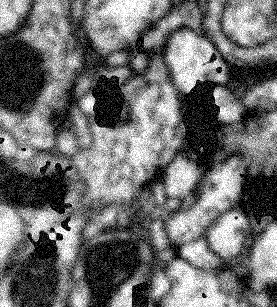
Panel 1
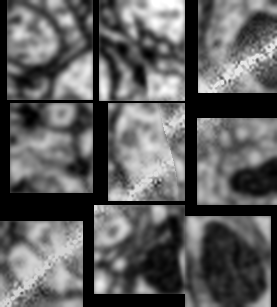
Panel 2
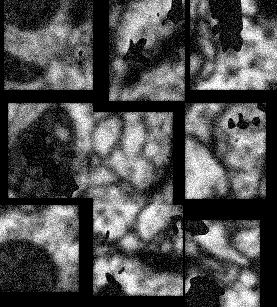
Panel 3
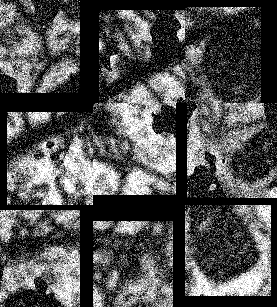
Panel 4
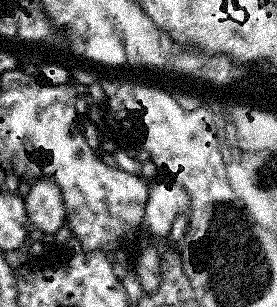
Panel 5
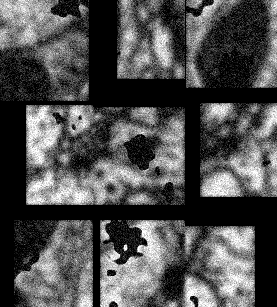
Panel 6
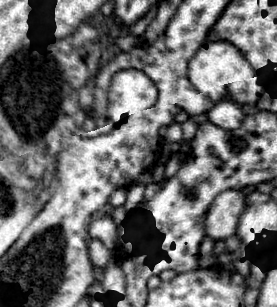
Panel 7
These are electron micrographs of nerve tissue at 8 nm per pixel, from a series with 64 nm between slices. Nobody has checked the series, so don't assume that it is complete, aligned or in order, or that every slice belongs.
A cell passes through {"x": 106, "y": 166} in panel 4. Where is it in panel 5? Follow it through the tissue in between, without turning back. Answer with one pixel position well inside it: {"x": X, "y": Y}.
{"x": 39, "y": 122}

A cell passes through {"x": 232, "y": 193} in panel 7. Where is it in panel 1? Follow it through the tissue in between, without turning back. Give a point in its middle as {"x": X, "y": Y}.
{"x": 226, "y": 236}

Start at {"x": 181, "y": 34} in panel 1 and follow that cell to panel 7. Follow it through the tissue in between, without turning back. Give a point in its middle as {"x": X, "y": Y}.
{"x": 219, "y": 74}

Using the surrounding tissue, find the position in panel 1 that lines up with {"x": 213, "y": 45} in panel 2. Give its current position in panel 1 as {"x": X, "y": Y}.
{"x": 73, "y": 64}

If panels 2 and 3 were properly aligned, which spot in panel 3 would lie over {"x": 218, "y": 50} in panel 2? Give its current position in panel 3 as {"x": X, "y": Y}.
{"x": 68, "y": 266}

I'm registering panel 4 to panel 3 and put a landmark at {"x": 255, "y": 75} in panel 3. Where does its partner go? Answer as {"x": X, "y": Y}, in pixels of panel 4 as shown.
{"x": 34, "y": 180}

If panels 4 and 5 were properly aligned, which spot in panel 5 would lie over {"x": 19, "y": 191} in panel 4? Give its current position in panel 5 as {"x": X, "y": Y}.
{"x": 26, "y": 169}

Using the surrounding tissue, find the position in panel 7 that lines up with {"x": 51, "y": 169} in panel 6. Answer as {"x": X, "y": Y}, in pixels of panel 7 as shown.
{"x": 185, "y": 271}

